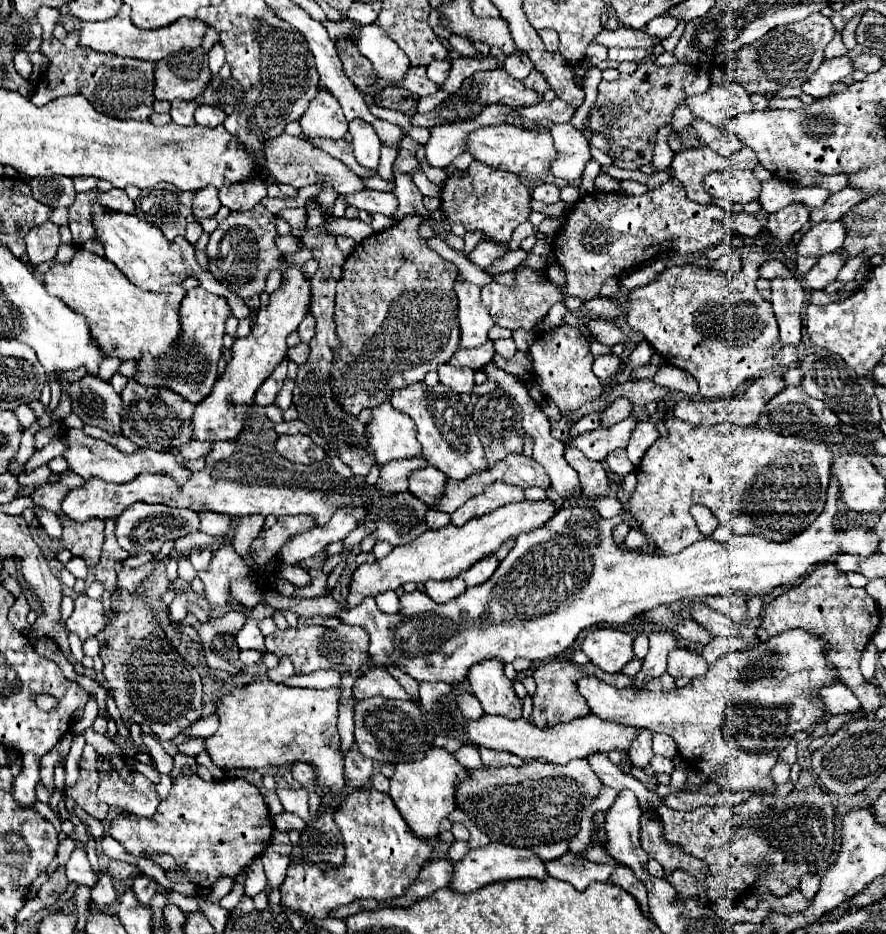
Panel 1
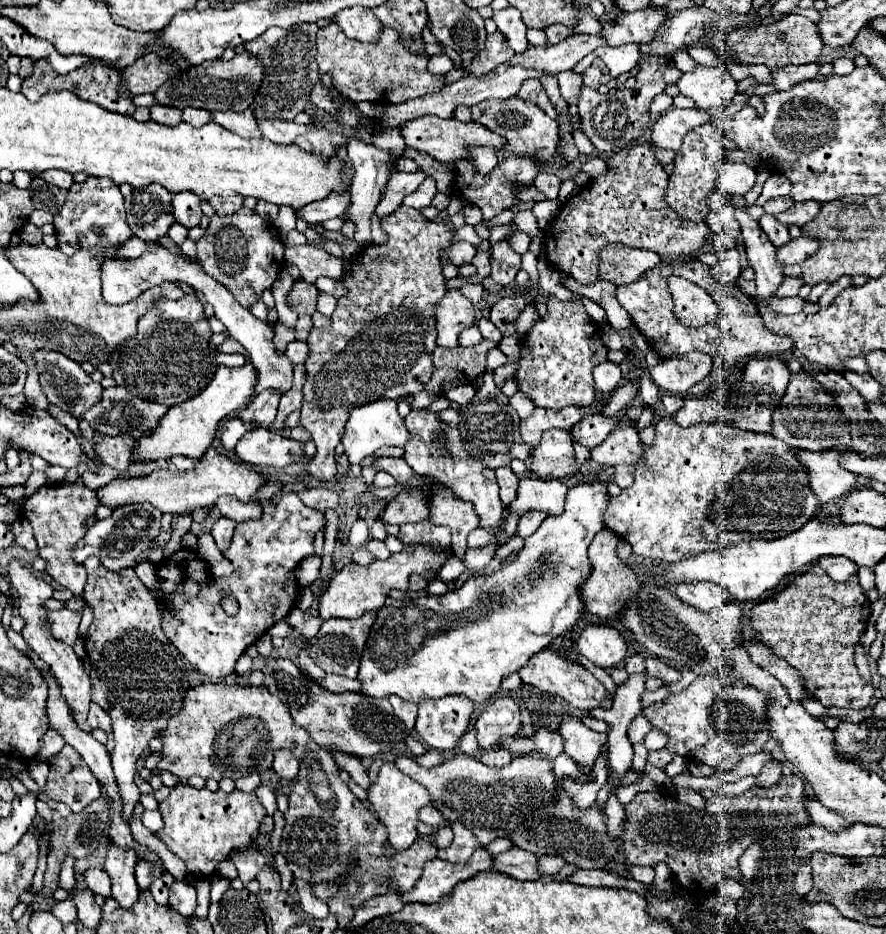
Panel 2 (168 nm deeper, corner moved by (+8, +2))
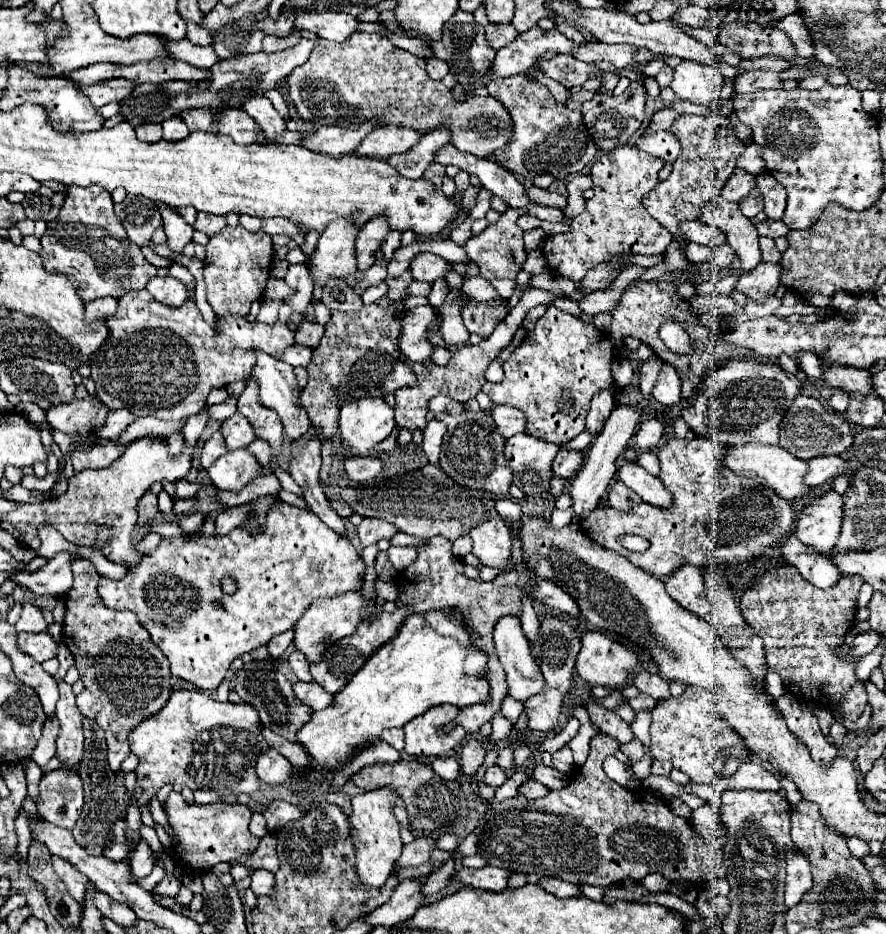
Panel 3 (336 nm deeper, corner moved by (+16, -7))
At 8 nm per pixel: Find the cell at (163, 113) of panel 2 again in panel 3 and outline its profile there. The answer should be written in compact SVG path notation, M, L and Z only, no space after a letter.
M140 124L134 128L136 130L136 138L142 142L158 142L162 140L162 130L160 126L148 126L148 124Z

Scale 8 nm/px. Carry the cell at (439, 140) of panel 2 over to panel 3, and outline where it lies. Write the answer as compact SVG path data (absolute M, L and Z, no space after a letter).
M398 126L390 128L374 128L364 142L354 150L356 156L368 156L368 158L380 158L386 160L392 154L400 154L404 150L410 150L418 140L422 138L416 130L404 130Z

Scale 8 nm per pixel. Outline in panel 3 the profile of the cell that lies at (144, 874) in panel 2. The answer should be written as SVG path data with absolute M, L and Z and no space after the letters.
M144 838L138 842L136 850L132 852L130 866L132 866L132 872L134 872L136 878L144 878L144 876L148 876L152 872L154 854L152 854L152 850L150 850L150 846L148 846L148 842Z

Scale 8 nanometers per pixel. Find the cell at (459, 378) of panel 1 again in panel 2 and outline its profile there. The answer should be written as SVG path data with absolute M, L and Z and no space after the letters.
M468 383L468 385L458 385L458 387L452 387L452 389L446 393L446 397L448 397L450 401L456 401L456 403L464 405L464 403L468 403L468 401L474 397L474 393L476 393L476 387Z

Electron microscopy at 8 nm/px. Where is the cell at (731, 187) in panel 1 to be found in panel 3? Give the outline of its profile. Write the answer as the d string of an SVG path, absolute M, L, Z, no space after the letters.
M736 168L724 186L724 198L740 202L754 188L756 188L756 176L748 174L742 168Z

